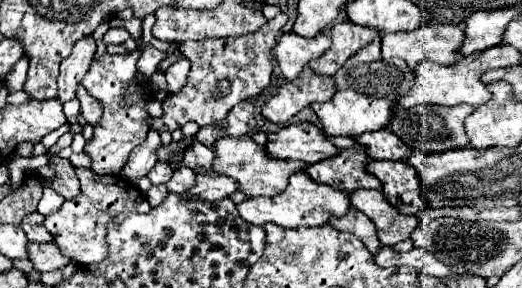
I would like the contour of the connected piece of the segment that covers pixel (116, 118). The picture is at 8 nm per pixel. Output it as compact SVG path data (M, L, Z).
M141 40L137 48L129 54L105 54L101 60L93 62L81 86L103 106L103 116L95 126L93 138L87 142L85 152L91 156L91 170L97 174L119 174L123 164L127 162L129 152L143 144L149 132L149 112L145 104L153 100L153 86L137 76L137 60L143 54Z

